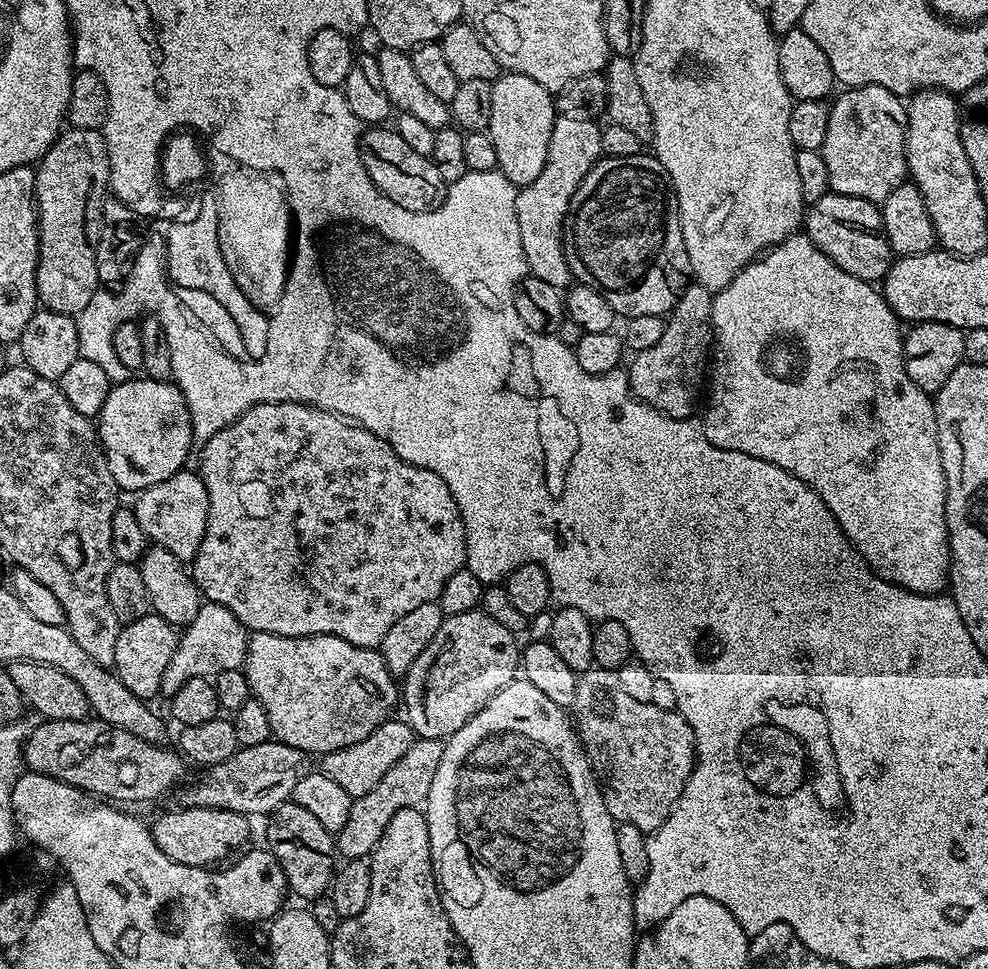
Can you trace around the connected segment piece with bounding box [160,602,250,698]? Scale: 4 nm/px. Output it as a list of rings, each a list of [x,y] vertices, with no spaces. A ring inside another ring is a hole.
[[[201,603],[198,614],[194,614],[194,622],[190,622],[179,633],[174,658],[170,658],[170,666],[166,666],[166,674],[162,674],[160,696],[172,697],[175,692],[182,690],[190,678],[206,676],[215,678],[222,670],[243,669],[244,659],[248,656],[250,633],[226,606]]]

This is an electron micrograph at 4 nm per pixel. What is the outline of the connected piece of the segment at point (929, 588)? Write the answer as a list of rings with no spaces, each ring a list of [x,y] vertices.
[[[793,234],[788,239],[768,249],[759,258],[747,264],[727,286],[712,298],[712,335],[714,337],[714,363],[710,368],[710,391],[706,396],[708,409],[702,415],[706,438],[716,448],[731,448],[762,458],[779,468],[785,468],[794,478],[806,482],[826,502],[830,514],[856,547],[869,568],[908,592],[940,594],[950,584],[950,553],[948,527],[944,517],[946,478],[942,470],[942,454],[936,437],[936,405],[933,397],[923,392],[904,369],[904,336],[902,321],[896,311],[884,301],[883,291],[876,292],[869,281],[846,274],[830,257],[822,254],[818,246],[804,234]]]

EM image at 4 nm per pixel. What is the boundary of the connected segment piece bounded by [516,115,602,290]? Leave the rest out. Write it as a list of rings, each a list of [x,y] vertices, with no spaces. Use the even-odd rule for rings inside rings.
[[[557,115],[550,134],[548,161],[542,166],[542,174],[538,174],[534,182],[523,185],[516,194],[518,234],[522,234],[522,254],[528,263],[528,271],[561,290],[567,289],[574,280],[564,253],[564,222],[574,194],[578,186],[582,186],[582,178],[586,178],[601,159],[600,130],[601,125],[595,119]]]

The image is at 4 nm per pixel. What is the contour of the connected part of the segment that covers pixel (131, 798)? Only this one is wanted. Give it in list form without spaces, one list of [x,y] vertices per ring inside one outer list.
[[[44,720],[31,732],[29,738],[27,735],[22,746],[22,760],[29,771],[58,778],[85,793],[98,794],[100,796],[97,797],[119,803],[144,802],[162,795],[174,784],[179,785],[183,781],[183,757],[177,751],[166,749],[161,745],[150,744],[121,727],[110,726],[104,720]]]

